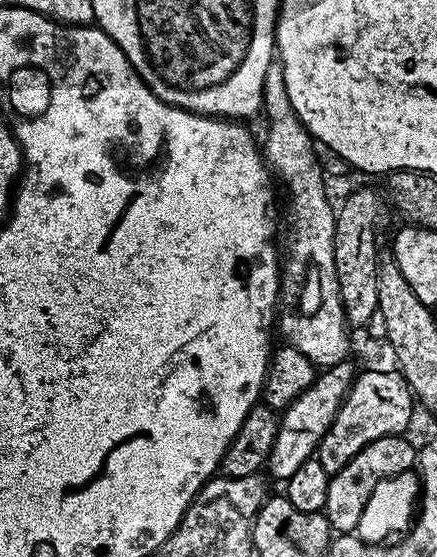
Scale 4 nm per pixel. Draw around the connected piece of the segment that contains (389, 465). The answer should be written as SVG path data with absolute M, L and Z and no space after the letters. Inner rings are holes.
M394 435L375 439L375 443L363 447L363 451L359 451L359 455L355 455L355 459L351 459L351 463L347 463L347 467L343 467L343 471L330 476L327 503L323 512L329 518L330 526L338 534L353 533L356 530L360 523L360 516L363 515L363 509L379 483L388 477L412 470L418 464L418 446L416 444L413 446L407 438L408 436L405 435Z

